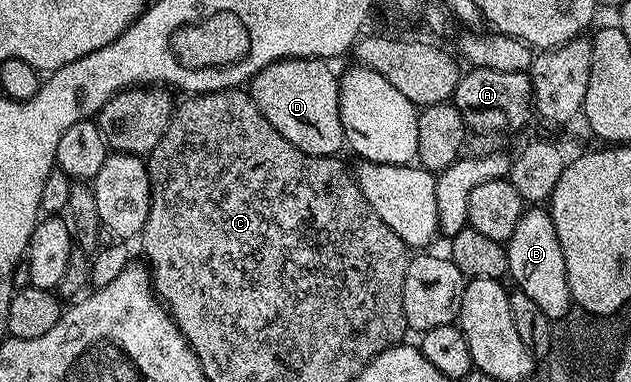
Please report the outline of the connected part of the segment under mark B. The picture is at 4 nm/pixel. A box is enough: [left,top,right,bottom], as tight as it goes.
[505,209,572,320]

